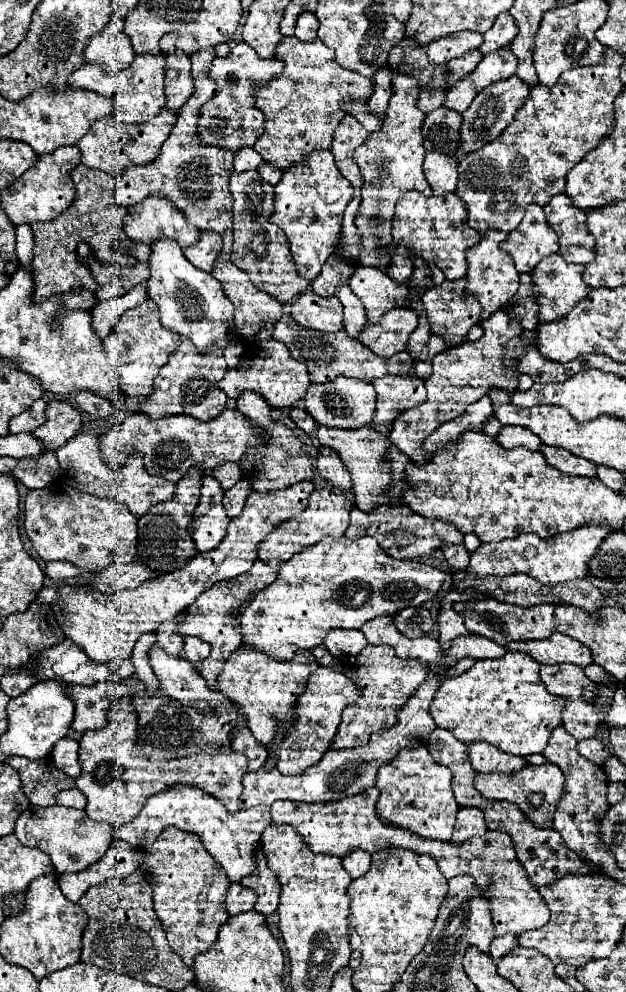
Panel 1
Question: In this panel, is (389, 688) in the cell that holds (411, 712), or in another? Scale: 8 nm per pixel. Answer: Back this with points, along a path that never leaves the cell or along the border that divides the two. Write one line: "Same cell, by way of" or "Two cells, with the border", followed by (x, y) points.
Two cells, with the border (376, 732), (392, 728), (397, 723), (398, 711), (406, 704), (406, 701), (413, 695), (413, 692), (426, 680), (427, 671)

